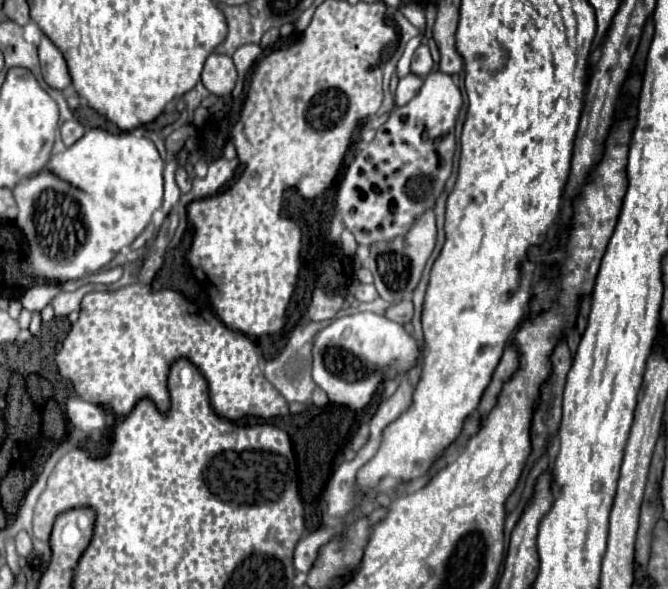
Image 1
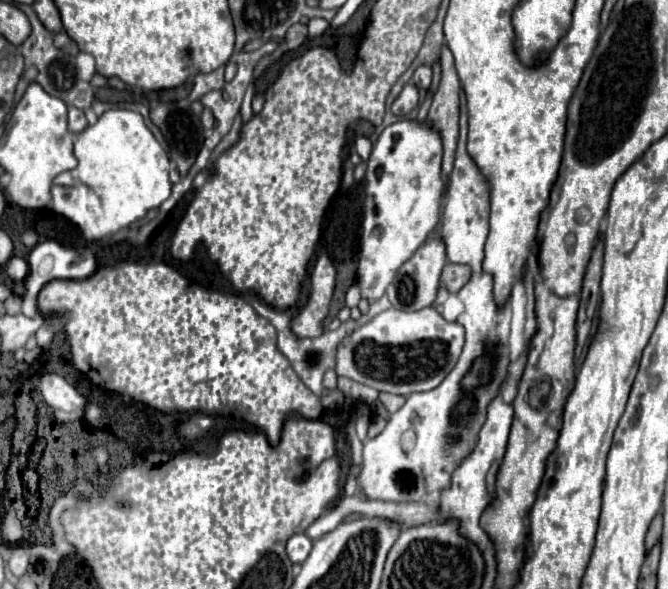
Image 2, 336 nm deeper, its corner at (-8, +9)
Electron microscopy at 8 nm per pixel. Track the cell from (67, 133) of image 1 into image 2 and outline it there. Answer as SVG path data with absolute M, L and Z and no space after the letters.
M68 108L68 130L74 132L74 134L78 134L78 132L82 132L86 126L88 126L88 122L86 122L86 118L84 118L84 112L78 110L78 108Z

